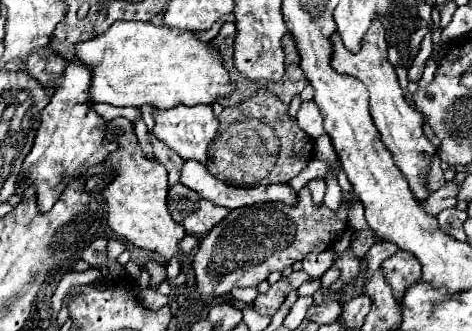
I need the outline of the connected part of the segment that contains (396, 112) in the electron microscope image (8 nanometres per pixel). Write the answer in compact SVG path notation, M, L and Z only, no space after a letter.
M376 19L372 23L372 29L366 33L360 53L348 53L344 49L338 33L332 35L332 47L334 47L332 67L338 73L356 77L366 85L366 89L370 93L370 113L372 113L376 129L380 131L380 139L384 143L384 147L392 153L398 169L408 179L414 197L424 203L428 199L428 195L432 195L432 191L426 187L426 177L428 177L430 161L436 153L436 147L424 137L424 131L422 131L424 117L406 103L406 99L402 95L402 89L400 89L400 83L398 83L398 77L394 73L394 67L388 63L388 51L386 51L382 21Z

